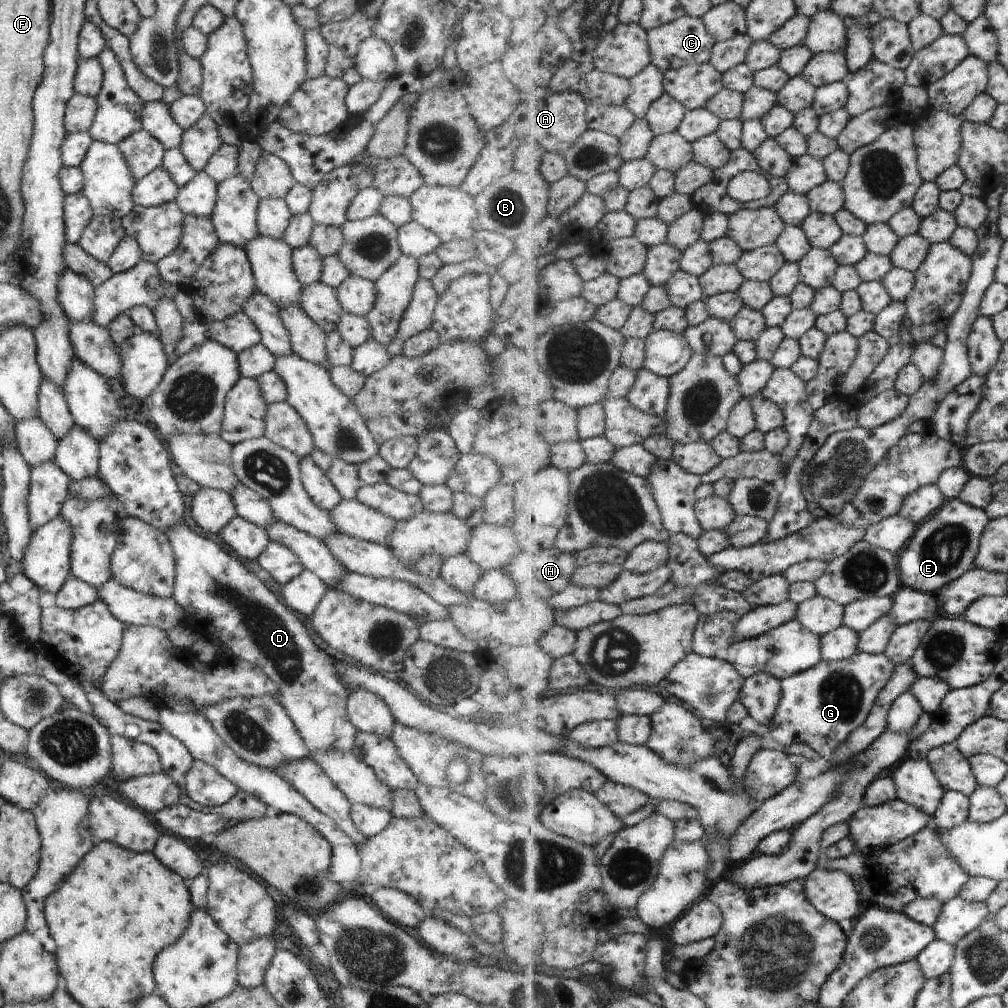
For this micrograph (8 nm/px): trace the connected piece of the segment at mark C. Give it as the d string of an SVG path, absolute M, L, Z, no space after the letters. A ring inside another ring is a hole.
M686 14L674 22L649 30L649 43L651 44L653 64L662 72L667 73L672 69L711 62L713 51L718 42L715 36L712 36L703 17Z

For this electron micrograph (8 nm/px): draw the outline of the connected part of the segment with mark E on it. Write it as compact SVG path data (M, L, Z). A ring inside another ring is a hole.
M952 499L931 519L919 526L915 538L899 555L904 586L938 594L951 582L962 578L976 566L981 543L991 516L984 509L962 499Z

